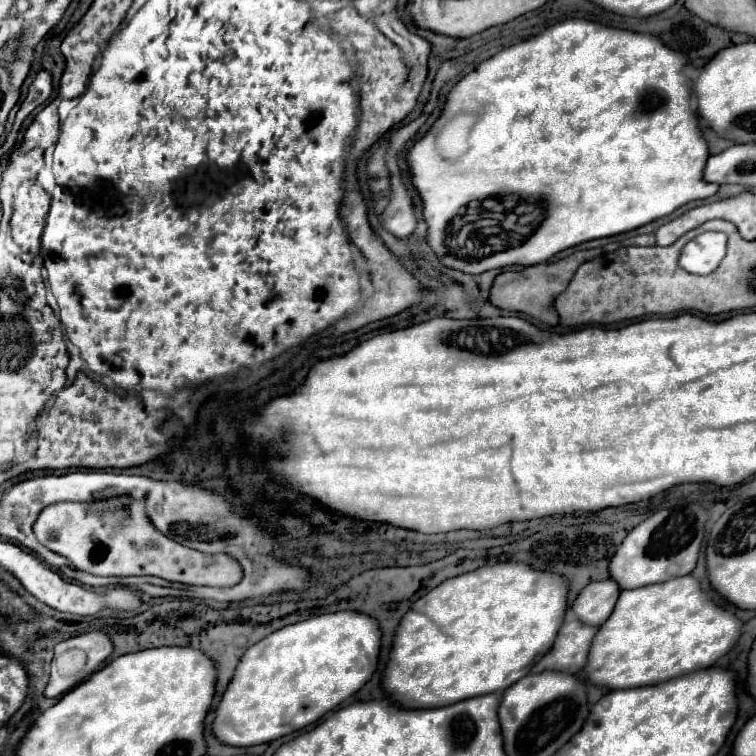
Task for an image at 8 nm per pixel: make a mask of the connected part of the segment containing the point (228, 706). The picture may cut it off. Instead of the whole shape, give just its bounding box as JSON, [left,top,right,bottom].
[212,610,382,746]

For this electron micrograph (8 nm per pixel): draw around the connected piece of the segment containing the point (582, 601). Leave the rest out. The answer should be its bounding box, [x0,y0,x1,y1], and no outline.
[572,580,620,626]

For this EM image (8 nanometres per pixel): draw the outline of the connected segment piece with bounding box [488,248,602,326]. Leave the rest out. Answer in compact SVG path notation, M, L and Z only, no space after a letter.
M594 248L594 250L580 250L580 252L574 252L572 256L564 258L564 260L558 260L558 262L552 262L552 264L536 264L532 268L524 268L524 270L518 270L518 272L502 272L496 276L492 288L490 288L490 304L494 304L496 308L502 308L502 310L510 310L510 312L522 312L546 326L556 326L558 324L558 314L554 310L554 298L566 290L568 282L572 280L574 272L578 270L580 264L600 256L602 250L600 248Z

